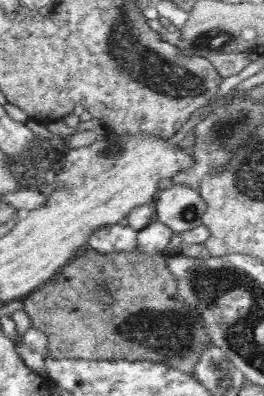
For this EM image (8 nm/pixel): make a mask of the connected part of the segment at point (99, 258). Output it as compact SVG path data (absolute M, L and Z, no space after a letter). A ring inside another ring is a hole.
M86 248L80 252L51 280L22 299L33 326L48 338L45 356L53 359L163 361L175 369L194 374L199 355L212 340L207 336L202 321L199 321L198 313L182 303L174 276L166 267L166 259L165 255L153 254L150 257L135 249L99 253L93 248ZM102 281L109 289L103 297L94 297L92 291Z

